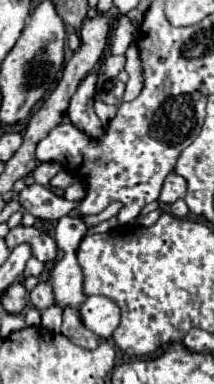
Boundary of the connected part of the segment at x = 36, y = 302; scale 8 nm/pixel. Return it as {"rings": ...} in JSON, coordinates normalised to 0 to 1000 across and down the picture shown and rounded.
{"rings":[[[192,729],[154,755],[145,755],[145,792],[182,807],[210,807],[220,797],[238,797],[257,786],[257,771],[248,771],[248,750],[220,729]]]}

